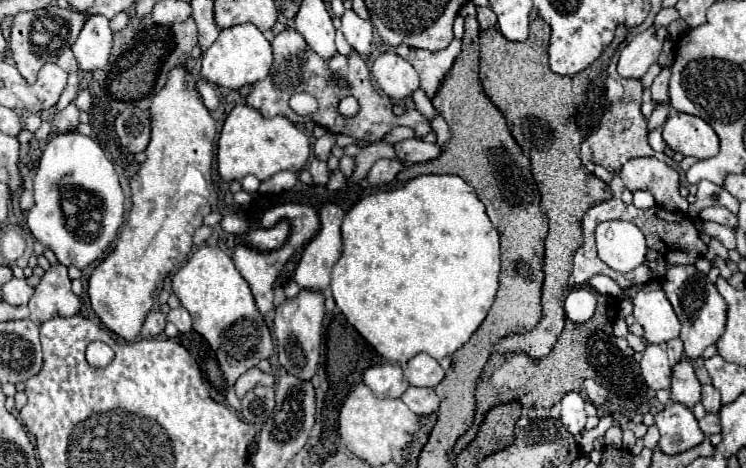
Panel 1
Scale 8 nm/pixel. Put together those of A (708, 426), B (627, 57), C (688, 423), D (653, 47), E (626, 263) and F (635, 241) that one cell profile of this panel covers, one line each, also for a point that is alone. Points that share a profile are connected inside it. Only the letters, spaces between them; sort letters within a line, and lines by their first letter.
A
B D
C
E F

